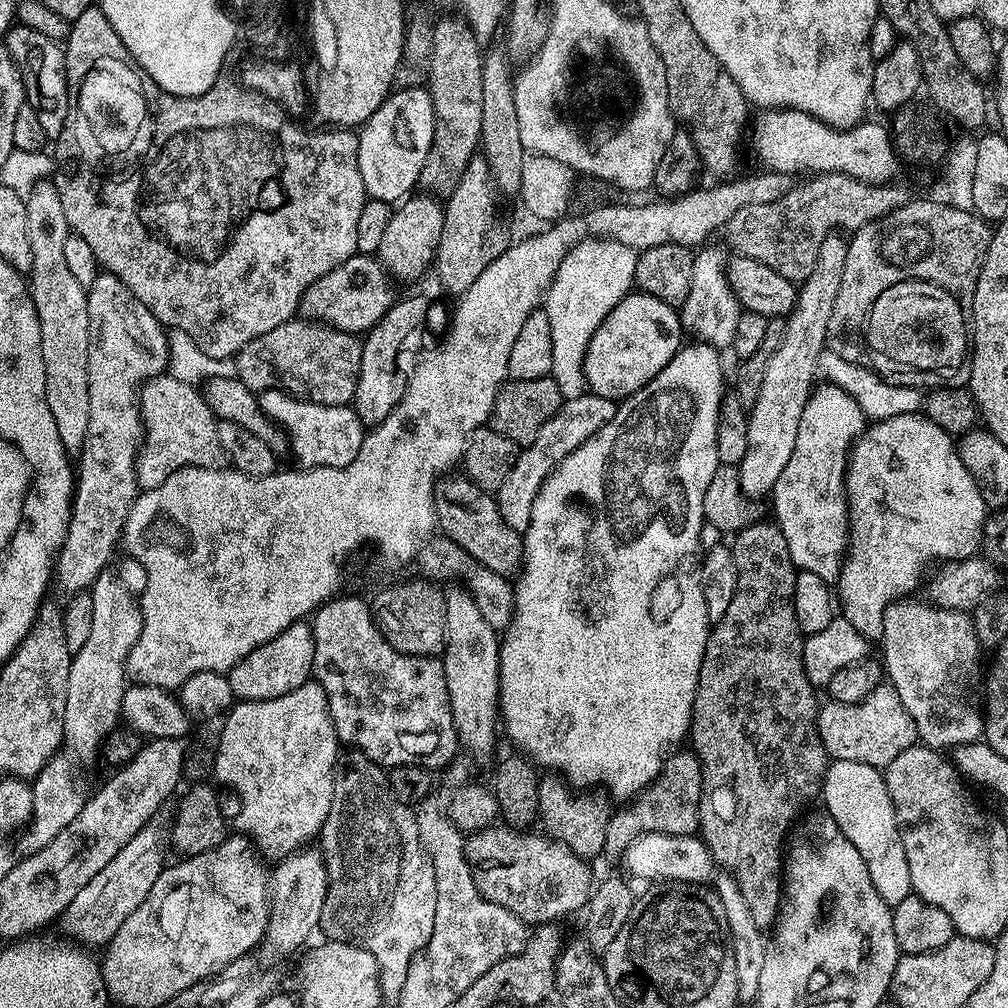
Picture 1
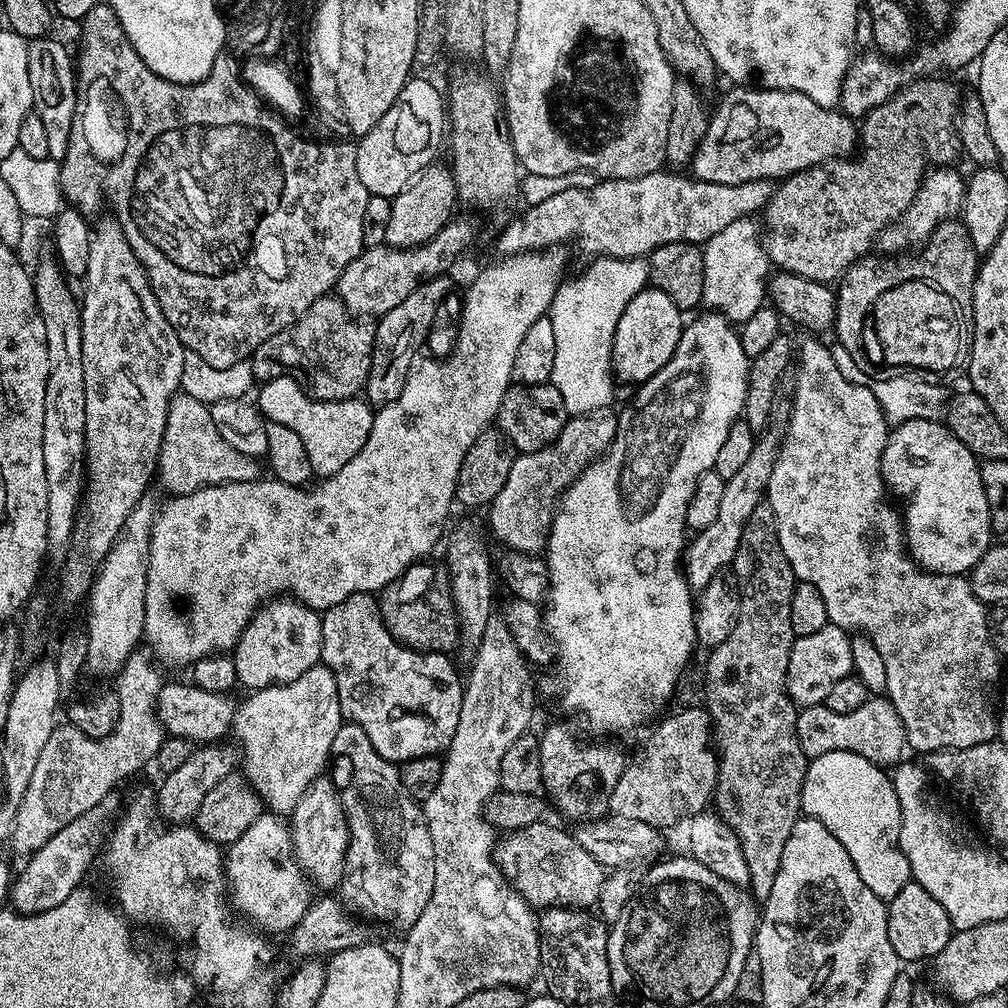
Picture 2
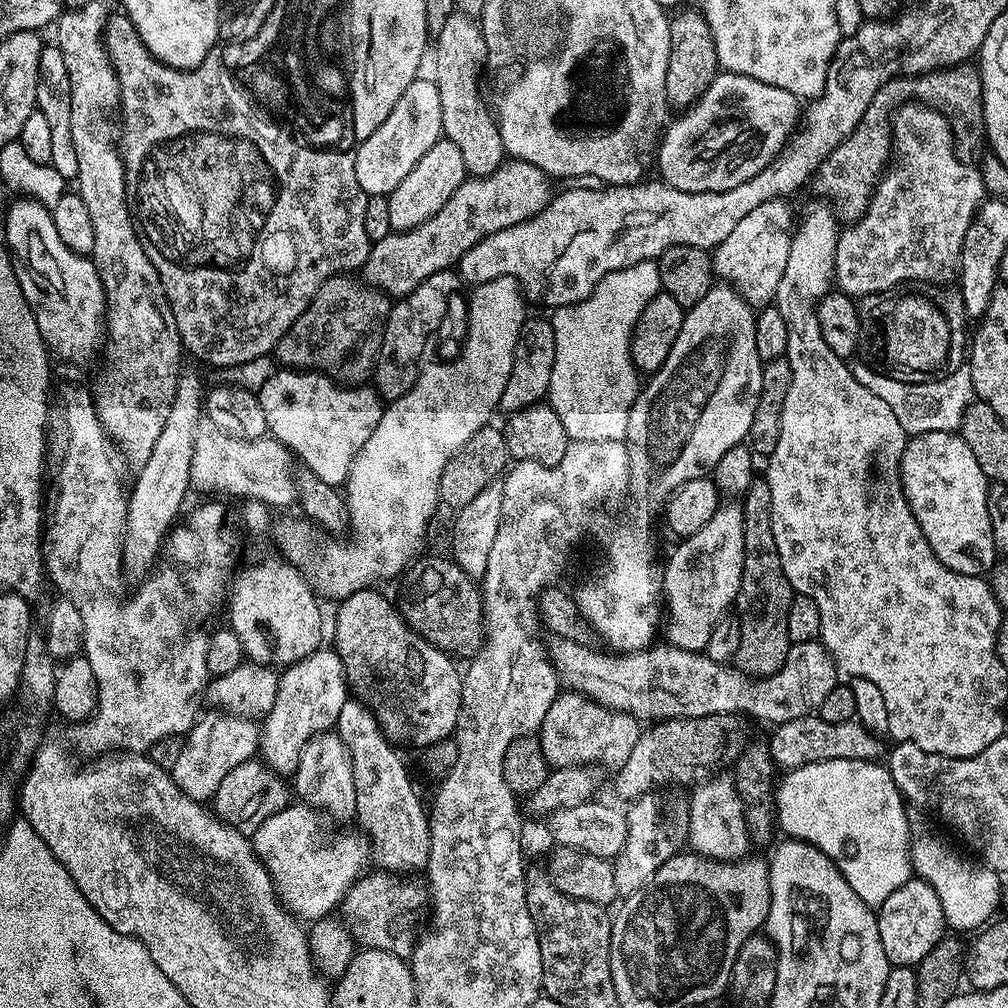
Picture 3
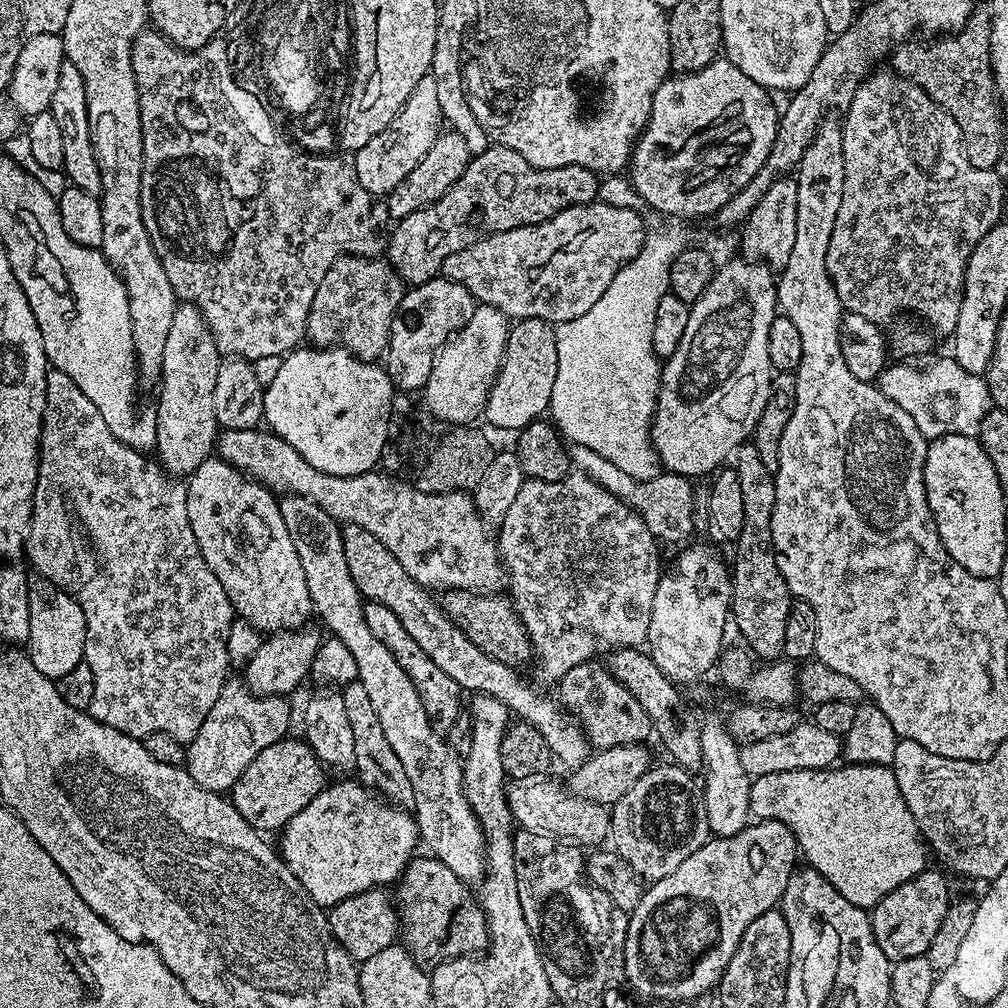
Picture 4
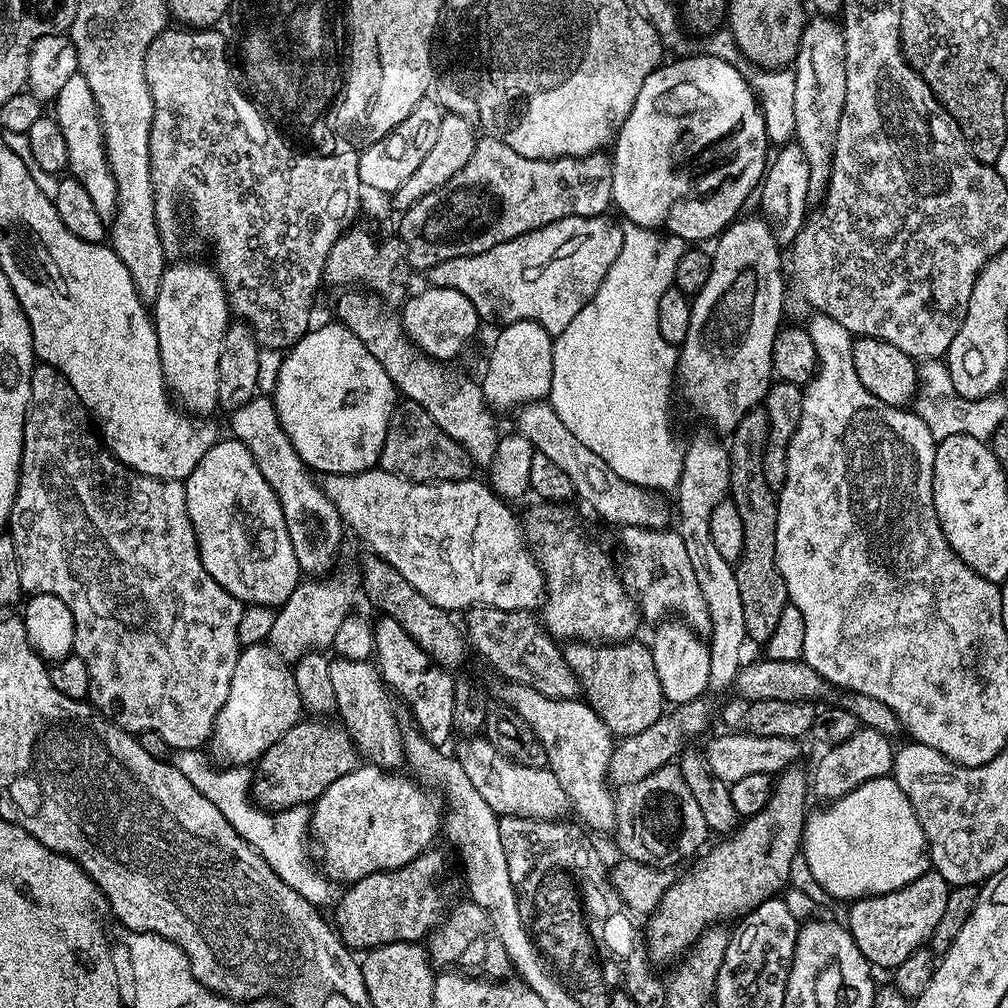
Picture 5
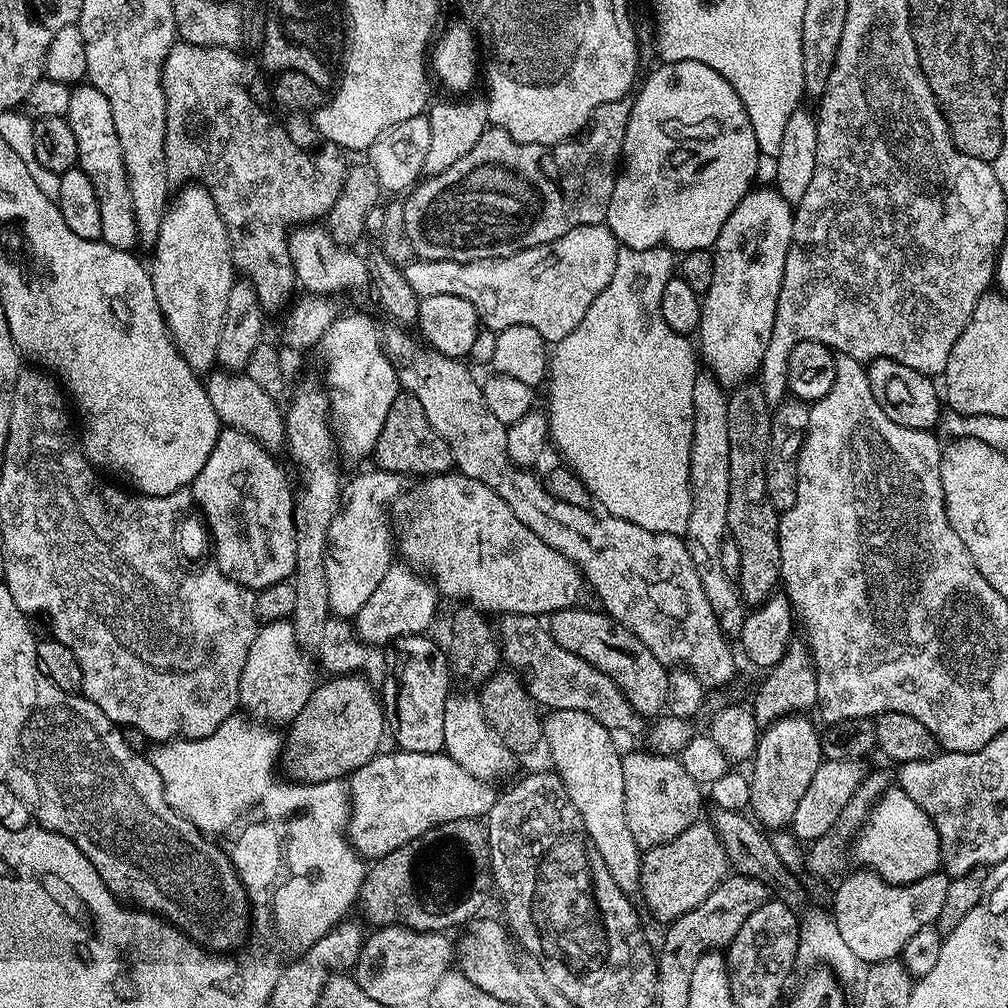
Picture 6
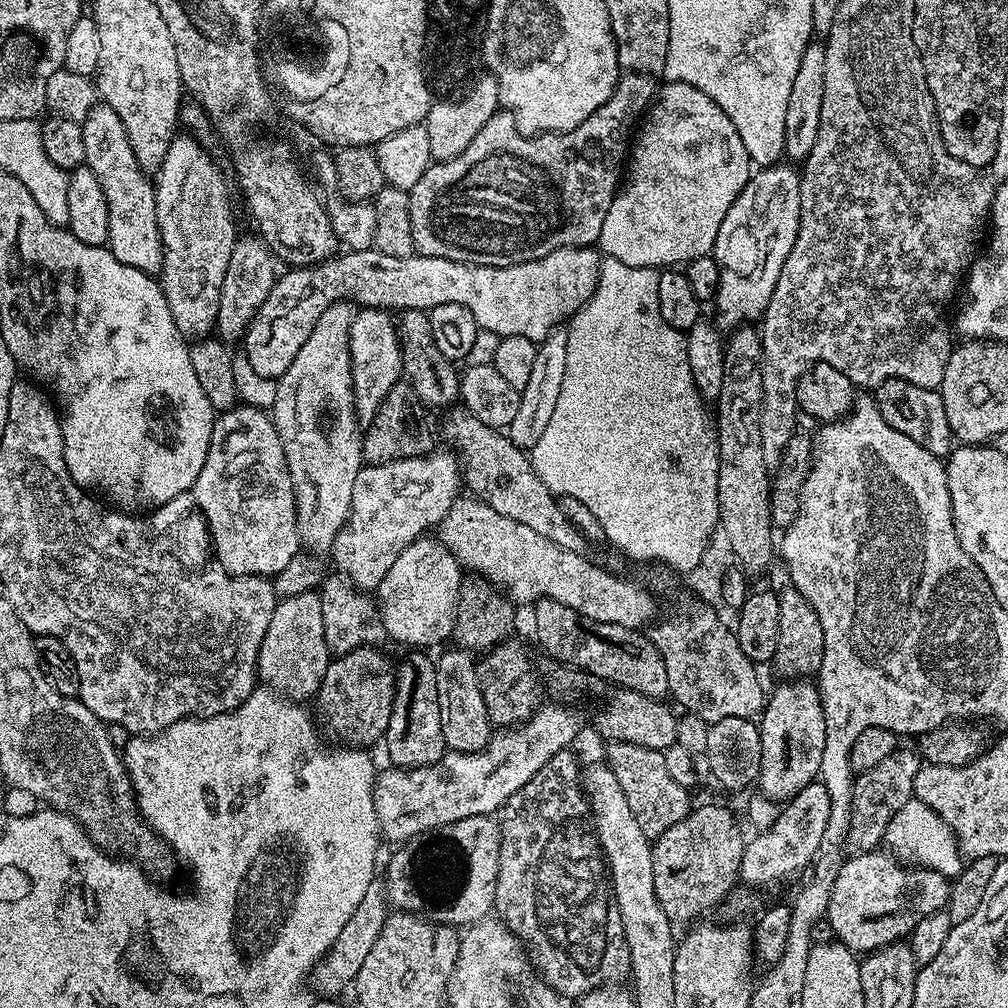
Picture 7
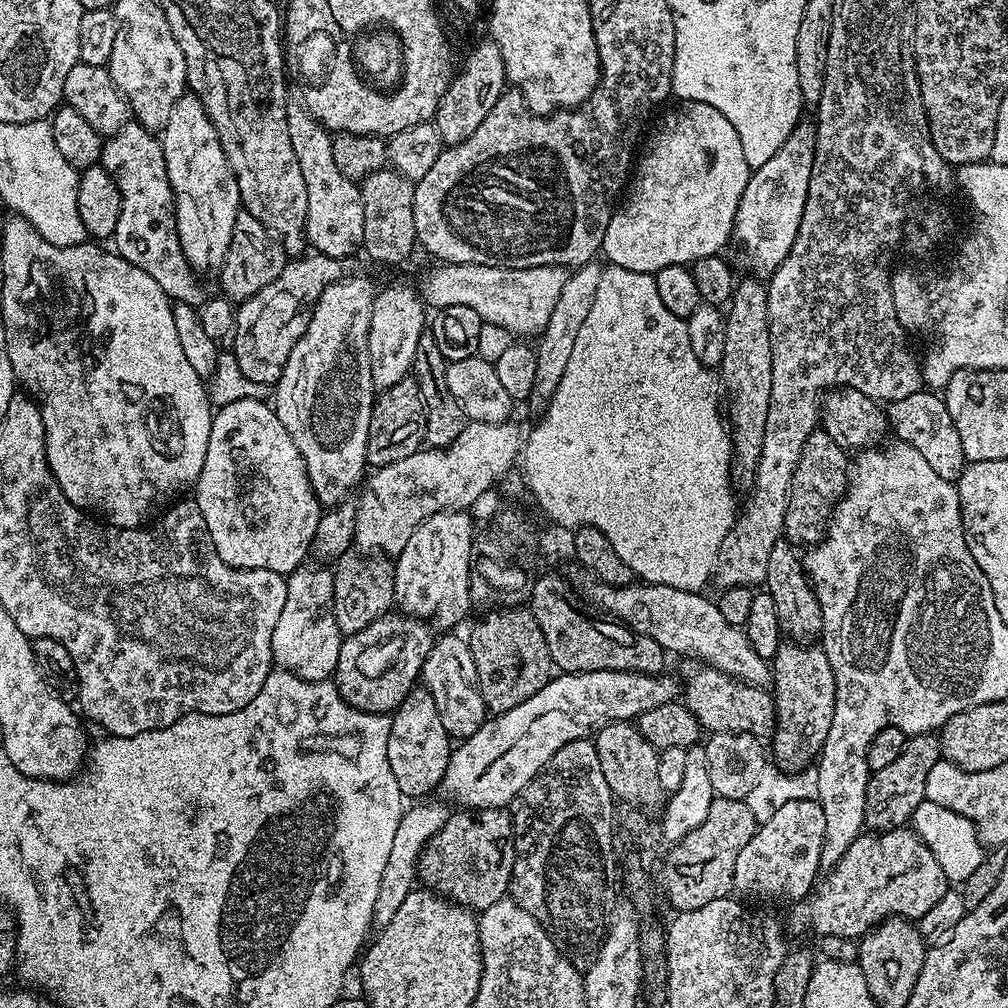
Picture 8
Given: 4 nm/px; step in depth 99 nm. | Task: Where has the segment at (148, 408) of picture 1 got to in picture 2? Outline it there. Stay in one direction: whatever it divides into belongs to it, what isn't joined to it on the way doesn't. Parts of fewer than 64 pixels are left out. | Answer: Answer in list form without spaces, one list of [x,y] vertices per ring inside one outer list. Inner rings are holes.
[[[181,391],[173,396],[166,414],[166,430],[160,447],[158,461],[158,484],[172,496],[188,496],[194,490],[214,486],[250,482],[261,475],[257,457],[238,454],[222,434],[218,434],[218,426],[214,426],[214,418],[210,418],[210,407],[198,402],[198,398],[190,398],[190,394]]]

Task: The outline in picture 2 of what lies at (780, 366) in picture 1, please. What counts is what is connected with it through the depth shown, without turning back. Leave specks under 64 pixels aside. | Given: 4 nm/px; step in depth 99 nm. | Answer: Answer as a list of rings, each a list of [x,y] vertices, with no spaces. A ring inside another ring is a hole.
[[[768,430],[755,441],[750,458],[744,463],[742,470],[734,474],[729,480],[725,480],[722,490],[722,503],[718,506],[718,518],[706,526],[706,530],[695,533],[690,543],[685,547],[682,557],[684,578],[688,581],[689,588],[699,590],[717,579],[720,572],[731,565],[738,550],[738,542],[742,538],[742,530],[746,526],[746,518],[754,514],[759,504],[765,503],[768,483],[770,482],[770,470],[774,470],[774,462],[778,458],[780,449],[779,431]]]

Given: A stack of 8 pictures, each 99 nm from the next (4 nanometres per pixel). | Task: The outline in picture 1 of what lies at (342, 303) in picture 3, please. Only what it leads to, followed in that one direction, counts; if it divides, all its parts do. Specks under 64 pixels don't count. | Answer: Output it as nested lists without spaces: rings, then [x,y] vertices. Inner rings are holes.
[[[303,318],[287,320],[274,330],[266,330],[258,338],[246,342],[242,350],[234,357],[235,379],[257,394],[278,388],[300,400],[309,400],[322,406],[348,406],[355,401],[358,390],[358,374],[362,370],[362,350],[364,349],[359,335],[343,332],[323,322],[313,322]]]

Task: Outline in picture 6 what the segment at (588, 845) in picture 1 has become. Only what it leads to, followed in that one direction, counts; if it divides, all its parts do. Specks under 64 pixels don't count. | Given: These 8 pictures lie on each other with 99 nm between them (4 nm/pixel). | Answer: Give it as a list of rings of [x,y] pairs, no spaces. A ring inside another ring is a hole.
[[[580,607],[563,608],[551,613],[546,627],[554,642],[558,642],[562,650],[578,654],[578,658],[590,662],[590,666],[605,672],[639,716],[659,717],[668,707],[669,669],[658,662],[658,658],[654,658],[654,654],[650,654],[650,650],[646,650],[646,646],[642,646],[642,642],[626,630],[626,626],[603,611],[591,612],[588,608]]]

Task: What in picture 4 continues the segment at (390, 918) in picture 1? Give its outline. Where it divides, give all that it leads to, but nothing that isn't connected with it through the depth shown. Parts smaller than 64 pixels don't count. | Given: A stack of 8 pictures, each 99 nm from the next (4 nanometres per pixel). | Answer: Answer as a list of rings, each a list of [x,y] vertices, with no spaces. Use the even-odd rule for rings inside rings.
[[[353,682],[343,685],[342,691],[346,702],[346,719],[350,721],[350,730],[354,730],[354,772],[359,783],[369,790],[375,790],[383,799],[397,806],[411,805],[410,778],[406,778],[406,769],[402,767],[402,762],[398,762],[398,754],[394,754],[390,742],[386,742],[386,734],[382,734],[378,714],[374,711],[366,689],[358,682]]]

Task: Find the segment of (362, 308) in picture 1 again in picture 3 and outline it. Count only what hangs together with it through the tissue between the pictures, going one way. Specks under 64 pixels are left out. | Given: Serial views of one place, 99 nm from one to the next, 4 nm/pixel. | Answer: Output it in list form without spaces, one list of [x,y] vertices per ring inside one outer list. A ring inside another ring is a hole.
[[[511,158],[505,159],[500,168],[491,172],[489,176],[465,178],[462,186],[454,190],[450,202],[446,202],[446,206],[442,206],[442,210],[438,210],[434,218],[426,218],[426,222],[422,222],[416,228],[405,232],[392,232],[386,238],[373,243],[362,269],[364,283],[377,288],[389,298],[408,296],[415,288],[422,286],[422,282],[426,282],[430,274],[447,272],[453,266],[459,265],[462,254],[466,254],[470,246],[482,242],[482,238],[498,234],[498,230],[506,230],[506,226],[518,226],[518,222],[537,216],[553,200],[552,184],[550,177],[542,170],[538,170],[538,166],[525,160]]]

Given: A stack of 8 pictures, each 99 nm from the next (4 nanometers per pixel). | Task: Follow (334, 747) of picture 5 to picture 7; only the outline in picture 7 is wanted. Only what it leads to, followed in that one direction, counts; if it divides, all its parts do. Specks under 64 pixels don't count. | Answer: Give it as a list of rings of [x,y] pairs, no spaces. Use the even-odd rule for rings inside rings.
[[[379,647],[359,648],[350,650],[350,654],[342,654],[329,659],[326,674],[322,678],[322,686],[314,697],[314,704],[320,707],[319,719],[324,719],[323,727],[337,736],[339,743],[344,746],[372,746],[383,737],[384,731],[390,726],[390,710],[394,706],[396,693],[396,677],[393,675],[394,664],[388,661],[388,656]]]

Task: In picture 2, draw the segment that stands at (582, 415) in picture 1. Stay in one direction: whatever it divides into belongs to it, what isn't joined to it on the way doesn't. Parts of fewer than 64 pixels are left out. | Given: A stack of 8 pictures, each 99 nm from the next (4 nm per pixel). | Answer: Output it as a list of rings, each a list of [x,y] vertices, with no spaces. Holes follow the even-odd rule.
[[[608,414],[573,416],[564,423],[564,428],[553,444],[537,452],[517,455],[513,459],[510,474],[506,474],[506,486],[498,490],[486,512],[493,534],[505,544],[505,549],[536,554],[547,545],[552,513],[562,493],[593,460],[603,456],[612,445],[617,417],[604,415]]]

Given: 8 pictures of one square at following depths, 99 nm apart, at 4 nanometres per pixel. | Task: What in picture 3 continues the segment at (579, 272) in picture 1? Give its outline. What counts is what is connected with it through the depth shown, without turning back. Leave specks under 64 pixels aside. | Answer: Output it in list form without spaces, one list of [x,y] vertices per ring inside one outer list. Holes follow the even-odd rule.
[[[637,266],[634,268],[623,268],[622,270],[614,270],[610,274],[606,274],[606,278],[602,278],[602,282],[598,282],[596,289],[594,289],[594,291],[582,302],[571,304],[565,308],[555,309],[555,311],[551,313],[550,319],[554,326],[554,342],[556,343],[556,349],[554,350],[554,374],[550,374],[550,386],[548,387],[546,400],[547,403],[552,405],[552,409],[558,414],[558,418],[562,418],[562,426],[566,426],[566,434],[568,435],[569,441],[623,441],[625,437],[627,437],[630,410],[632,409],[632,404],[636,401],[637,396],[640,395],[640,389],[642,387],[641,373],[638,371],[635,362],[632,360],[632,332],[636,328],[636,323],[642,314],[642,310],[646,310],[648,303],[650,303],[661,290],[659,267]]]

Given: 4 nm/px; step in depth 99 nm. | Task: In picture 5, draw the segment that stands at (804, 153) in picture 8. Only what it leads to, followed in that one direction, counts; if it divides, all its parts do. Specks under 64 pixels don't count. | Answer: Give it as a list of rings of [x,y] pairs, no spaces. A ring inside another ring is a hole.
[[[759,215],[747,216],[733,220],[715,241],[716,252],[711,253],[710,279],[692,300],[690,331],[678,348],[676,383],[679,399],[681,396],[702,419],[709,420],[713,424],[711,427],[720,434],[731,433],[738,422],[742,422],[744,415],[763,401],[773,383],[774,338],[780,333],[780,319],[784,316],[786,268],[780,265],[782,246],[776,241],[767,219]]]

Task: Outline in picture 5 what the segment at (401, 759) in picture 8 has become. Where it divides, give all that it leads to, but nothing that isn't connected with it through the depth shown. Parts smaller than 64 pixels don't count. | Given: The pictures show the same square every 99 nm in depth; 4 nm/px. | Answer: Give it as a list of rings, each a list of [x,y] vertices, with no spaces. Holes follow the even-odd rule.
[[[381,615],[380,621],[375,621],[376,651],[375,663],[380,673],[393,693],[408,696],[408,702],[412,706],[412,716],[415,727],[423,732],[424,737],[434,745],[447,745],[448,735],[453,735],[454,729],[454,686],[456,680],[449,669],[436,663],[432,657],[402,630],[400,623],[393,616]]]

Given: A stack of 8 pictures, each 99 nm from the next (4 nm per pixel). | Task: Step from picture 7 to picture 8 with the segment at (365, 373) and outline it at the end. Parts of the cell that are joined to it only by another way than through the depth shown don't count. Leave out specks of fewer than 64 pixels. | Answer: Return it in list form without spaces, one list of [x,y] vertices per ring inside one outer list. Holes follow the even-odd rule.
[[[392,284],[389,288],[381,287],[377,291],[368,335],[373,389],[383,390],[394,386],[394,382],[402,382],[402,378],[411,373],[414,354],[418,350],[418,338],[426,331],[424,312],[426,305],[421,293],[417,289],[415,292],[408,284]]]

